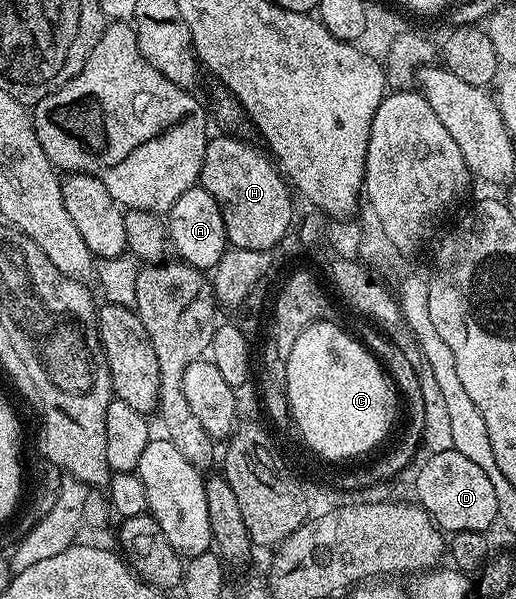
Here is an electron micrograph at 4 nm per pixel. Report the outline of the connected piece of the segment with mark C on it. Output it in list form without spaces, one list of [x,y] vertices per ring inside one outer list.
[[[336,321],[331,324],[321,322],[301,334],[297,350],[293,350],[289,362],[289,394],[293,394],[293,410],[297,410],[297,422],[301,422],[305,438],[317,446],[317,451],[321,450],[316,456],[318,459],[323,454],[350,454],[353,460],[357,460],[388,436],[397,414],[399,394],[376,357],[339,326]]]

